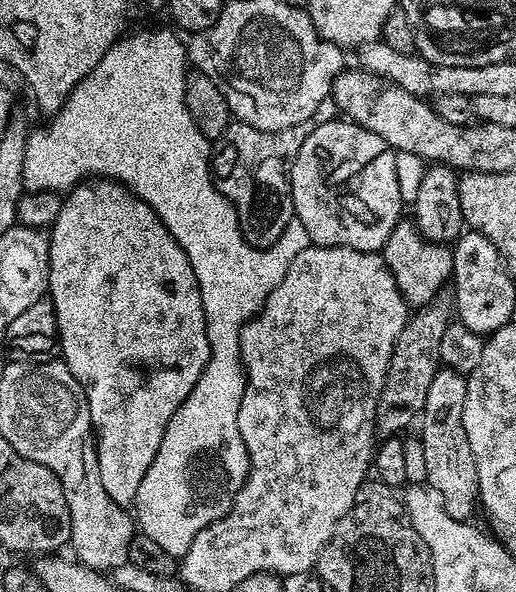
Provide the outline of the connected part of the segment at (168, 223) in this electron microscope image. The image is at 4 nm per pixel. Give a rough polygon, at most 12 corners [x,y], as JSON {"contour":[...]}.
{"contour":[[138,30],[25,144],[28,191],[122,182],[181,244],[211,355],[137,488],[179,560],[247,478],[239,332],[312,243],[245,241]]}

